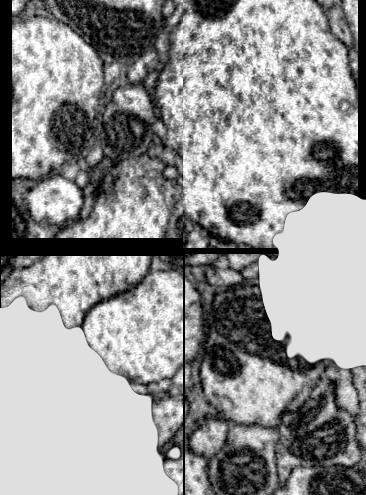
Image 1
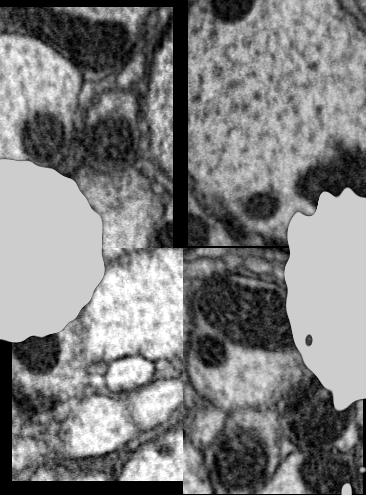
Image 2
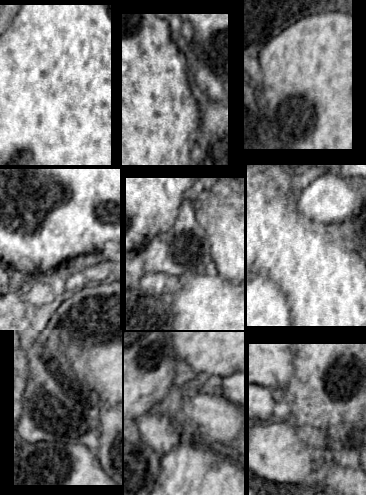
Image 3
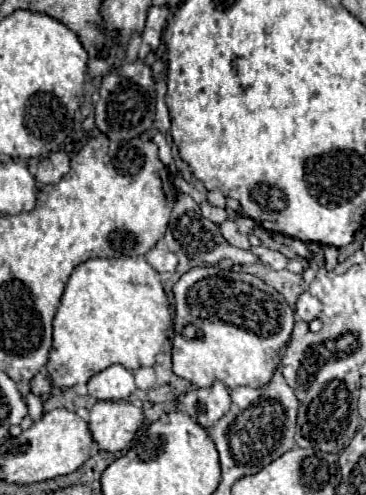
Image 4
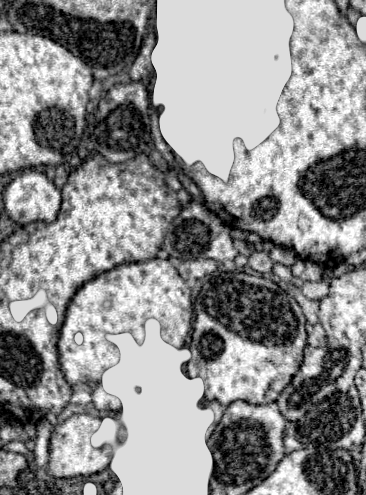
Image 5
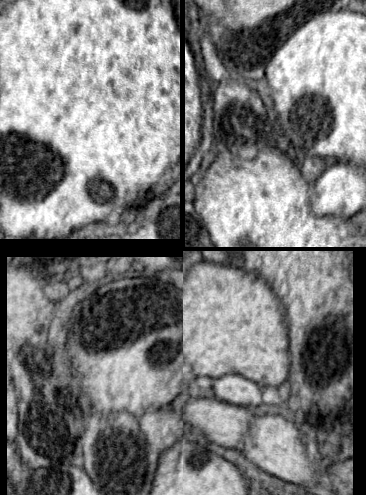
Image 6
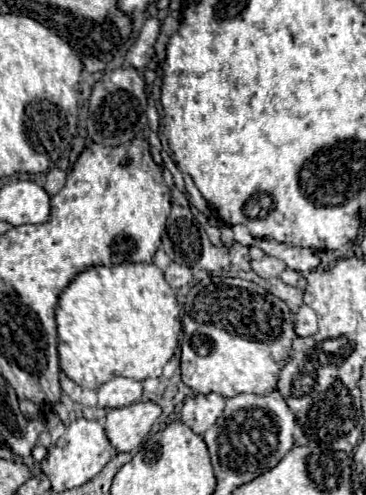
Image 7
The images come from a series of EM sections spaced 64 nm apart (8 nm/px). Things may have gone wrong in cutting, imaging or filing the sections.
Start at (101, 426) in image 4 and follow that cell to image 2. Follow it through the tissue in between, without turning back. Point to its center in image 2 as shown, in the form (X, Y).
(157, 402)

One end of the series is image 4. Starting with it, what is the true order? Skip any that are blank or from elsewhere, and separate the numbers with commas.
4, 7, 6, 5, 2, 3, 1

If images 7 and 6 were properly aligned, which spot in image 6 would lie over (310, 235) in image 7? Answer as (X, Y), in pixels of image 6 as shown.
(46, 222)

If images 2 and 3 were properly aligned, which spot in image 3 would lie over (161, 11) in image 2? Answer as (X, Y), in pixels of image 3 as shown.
(177, 18)

